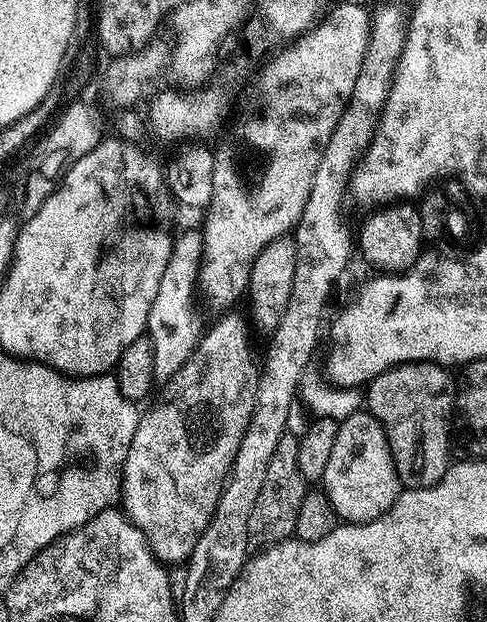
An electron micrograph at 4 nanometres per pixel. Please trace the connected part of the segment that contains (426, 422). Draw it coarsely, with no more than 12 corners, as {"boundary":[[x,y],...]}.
{"boundary":[[405,362],[366,387],[400,483],[452,465],[457,386],[438,362]]}

